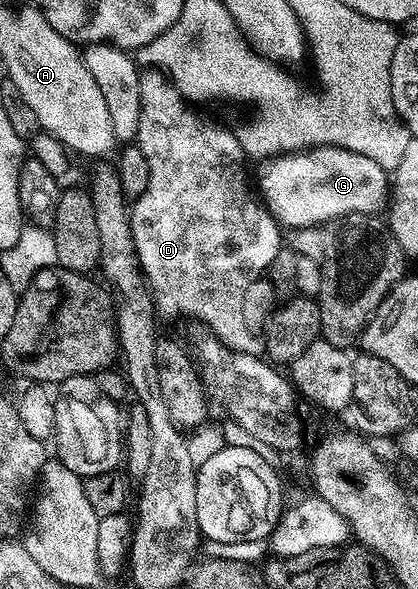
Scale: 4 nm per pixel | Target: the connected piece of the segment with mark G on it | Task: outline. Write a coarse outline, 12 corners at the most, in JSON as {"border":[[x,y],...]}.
{"border":[[313,147],[262,164],[257,191],[289,227],[378,216],[389,173]]}

